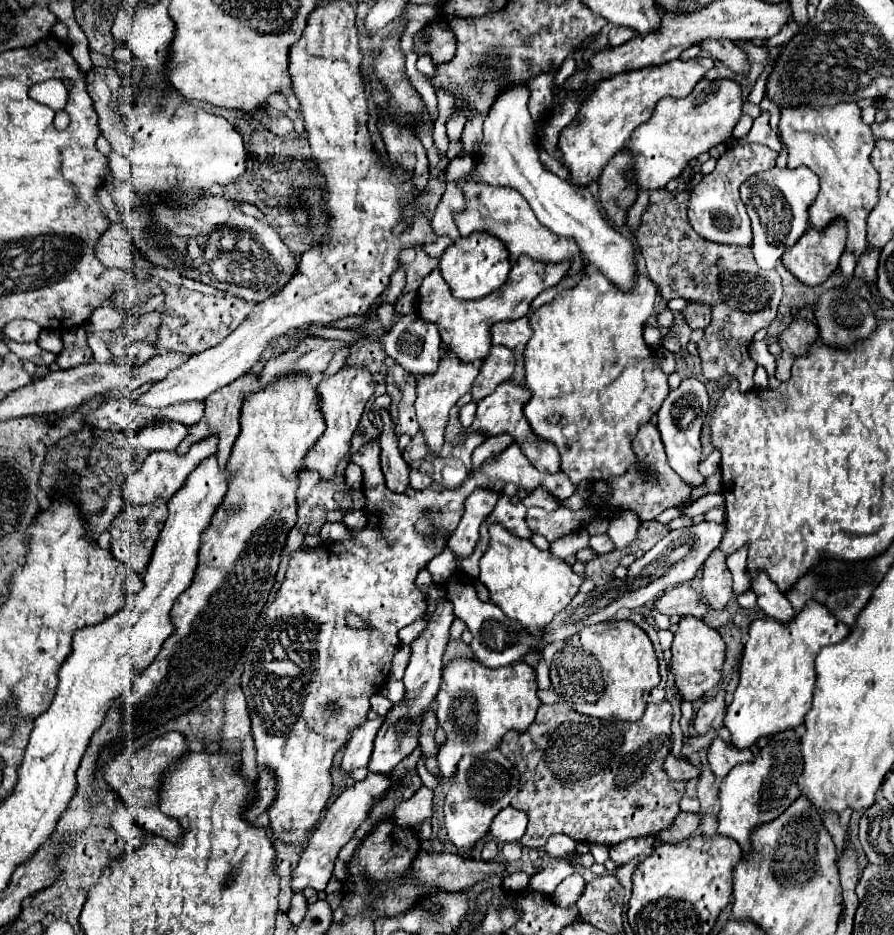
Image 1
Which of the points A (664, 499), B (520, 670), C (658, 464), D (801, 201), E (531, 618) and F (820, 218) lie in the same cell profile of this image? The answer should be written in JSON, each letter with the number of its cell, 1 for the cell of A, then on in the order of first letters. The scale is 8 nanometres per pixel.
{"A":1,"B":2,"C":1,"D":3,"E":4,"F":5}

